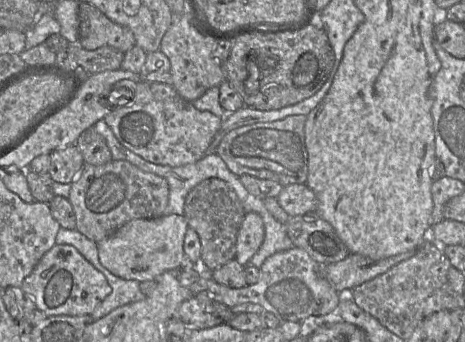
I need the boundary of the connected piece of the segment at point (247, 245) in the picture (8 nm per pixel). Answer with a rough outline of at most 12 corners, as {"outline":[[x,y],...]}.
{"outline":[[245,214],[235,259],[243,266],[265,238],[261,216]]}

